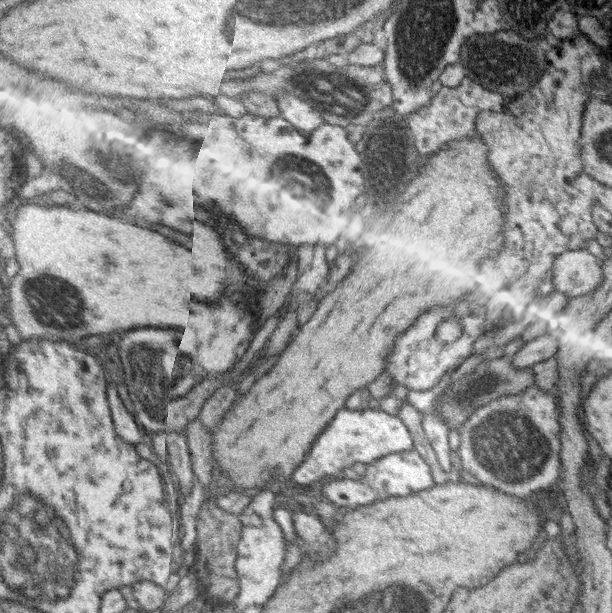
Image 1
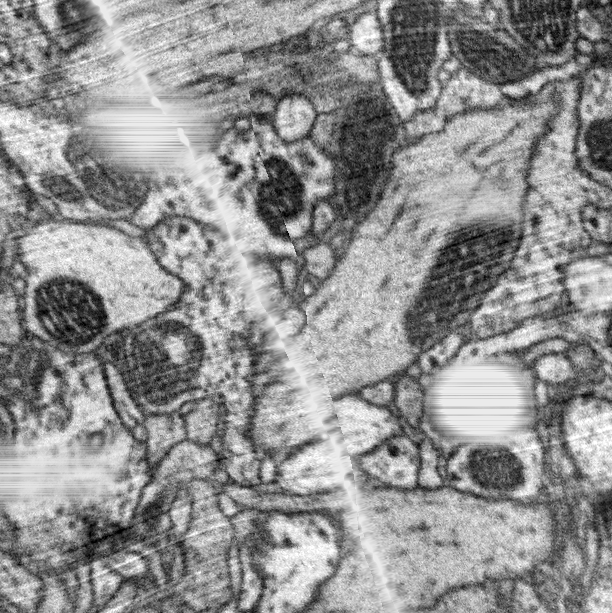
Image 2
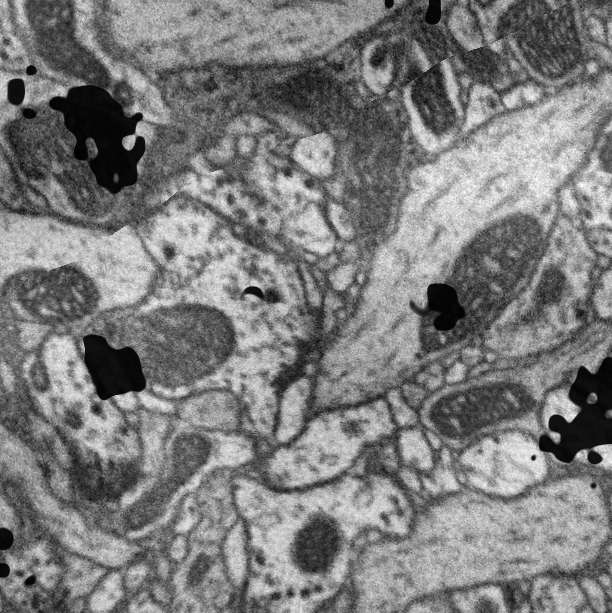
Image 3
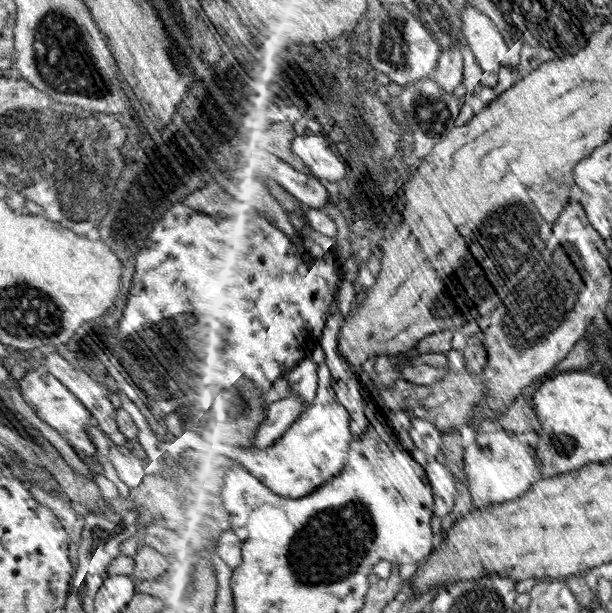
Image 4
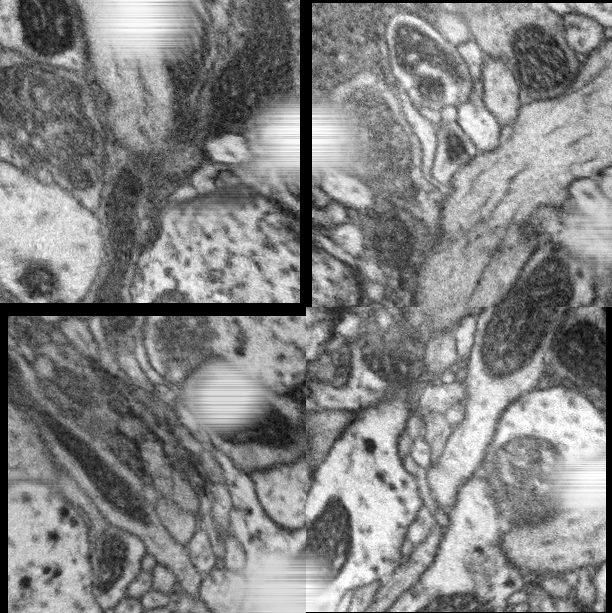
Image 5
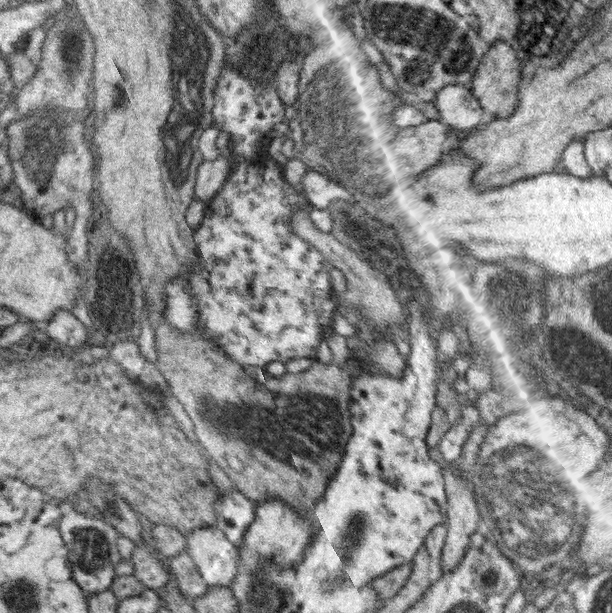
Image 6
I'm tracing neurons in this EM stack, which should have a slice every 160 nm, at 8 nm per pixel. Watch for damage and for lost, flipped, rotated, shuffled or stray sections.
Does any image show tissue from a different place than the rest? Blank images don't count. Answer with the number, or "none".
none

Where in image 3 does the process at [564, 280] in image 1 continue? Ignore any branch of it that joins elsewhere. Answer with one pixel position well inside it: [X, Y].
[608, 293]

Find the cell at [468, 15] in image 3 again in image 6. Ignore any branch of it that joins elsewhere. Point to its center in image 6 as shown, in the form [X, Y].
[496, 80]

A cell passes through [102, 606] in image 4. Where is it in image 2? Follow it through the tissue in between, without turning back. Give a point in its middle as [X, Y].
[106, 585]

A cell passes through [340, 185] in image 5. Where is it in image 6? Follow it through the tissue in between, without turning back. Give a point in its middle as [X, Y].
[321, 192]

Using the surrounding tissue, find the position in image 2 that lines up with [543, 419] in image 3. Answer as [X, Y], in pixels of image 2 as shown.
[534, 422]

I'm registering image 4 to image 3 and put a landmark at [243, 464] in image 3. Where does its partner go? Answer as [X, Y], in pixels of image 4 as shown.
[244, 464]

